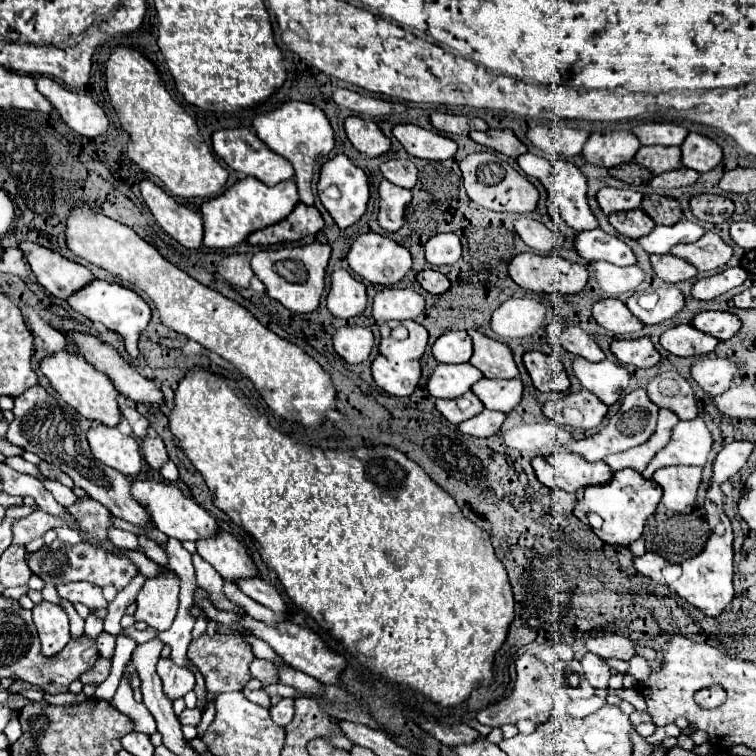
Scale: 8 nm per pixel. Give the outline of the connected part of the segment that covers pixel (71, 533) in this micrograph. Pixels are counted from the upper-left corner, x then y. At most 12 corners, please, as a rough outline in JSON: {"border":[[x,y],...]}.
{"border":[[55,528],[61,542],[79,544],[83,538],[71,528]]}

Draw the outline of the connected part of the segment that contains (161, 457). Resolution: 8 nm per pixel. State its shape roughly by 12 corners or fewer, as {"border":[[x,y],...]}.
{"border":[[153,428],[143,438],[141,452],[155,470],[169,460],[165,444]]}

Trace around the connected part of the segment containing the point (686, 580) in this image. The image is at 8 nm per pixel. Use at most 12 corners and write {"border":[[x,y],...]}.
{"border":[[713,526],[677,564],[655,552],[635,568],[707,616],[733,600],[733,530]]}

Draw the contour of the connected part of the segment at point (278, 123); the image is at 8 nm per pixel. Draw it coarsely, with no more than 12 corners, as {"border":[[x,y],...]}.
{"border":[[289,100],[257,116],[265,146],[293,164],[299,200],[313,206],[311,176],[335,146],[325,112]]}

